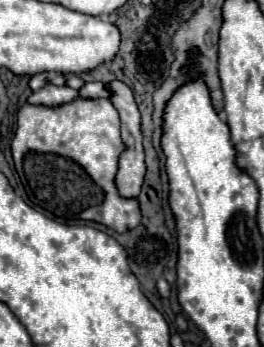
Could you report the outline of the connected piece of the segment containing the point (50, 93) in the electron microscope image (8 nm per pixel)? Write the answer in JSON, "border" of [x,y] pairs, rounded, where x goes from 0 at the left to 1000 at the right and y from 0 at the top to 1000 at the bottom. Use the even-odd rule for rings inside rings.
{"border":[[[174,245],[167,256],[121,268],[121,280],[106,285],[106,297],[121,297],[121,303],[182,303],[182,308],[205,308],[205,303],[265,297],[265,291],[280,291],[288,280],[303,280],[295,262],[265,256],[258,245],[242,245],[242,251]]]}

